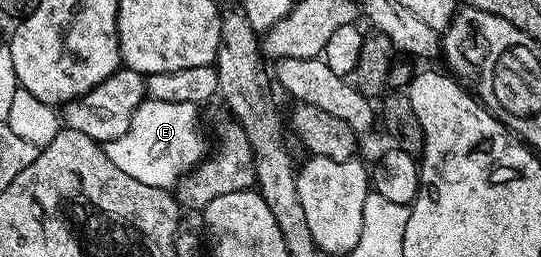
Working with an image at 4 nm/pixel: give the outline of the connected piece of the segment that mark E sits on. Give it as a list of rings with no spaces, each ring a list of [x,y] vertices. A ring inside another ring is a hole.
[[[145,98],[130,121],[130,129],[114,141],[103,144],[106,157],[122,169],[122,173],[154,185],[172,189],[185,175],[196,170],[206,158],[204,135],[200,132],[200,115],[195,103],[175,103]]]

